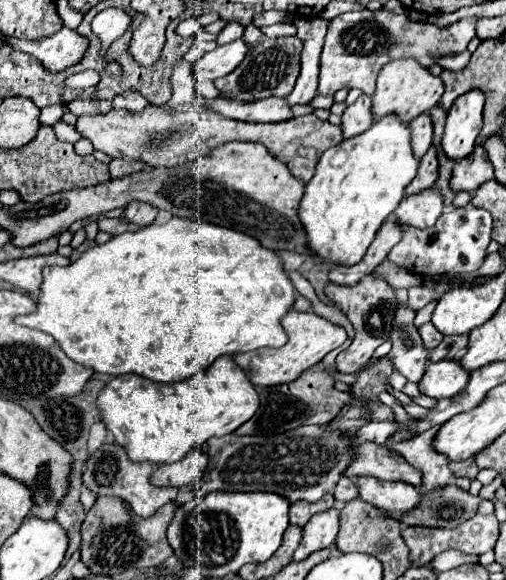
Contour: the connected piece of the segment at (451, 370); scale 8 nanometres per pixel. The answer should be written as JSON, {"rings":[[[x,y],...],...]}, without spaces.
{"rings":[[[444,359],[428,365],[418,387],[428,397],[444,399],[444,397],[458,395],[468,385],[468,377],[470,377],[470,371],[462,367],[460,361]]]}

